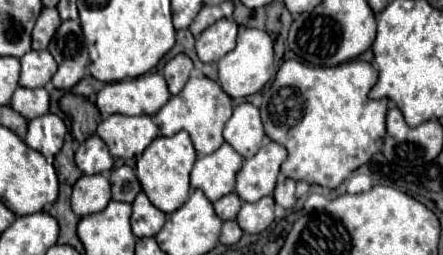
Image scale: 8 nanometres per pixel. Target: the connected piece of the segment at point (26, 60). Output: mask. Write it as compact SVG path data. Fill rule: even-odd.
M30 50L20 58L20 64L22 64L20 86L24 88L46 86L56 72L56 62L48 50L42 50L42 52Z

